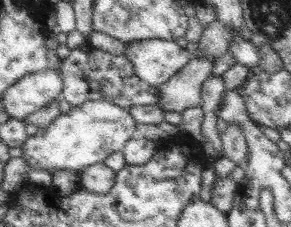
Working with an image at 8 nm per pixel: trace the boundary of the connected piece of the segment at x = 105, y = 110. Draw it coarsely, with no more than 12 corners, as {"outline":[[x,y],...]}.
{"outline":[[87,101],[30,136],[36,169],[82,173],[139,136],[128,108]]}

